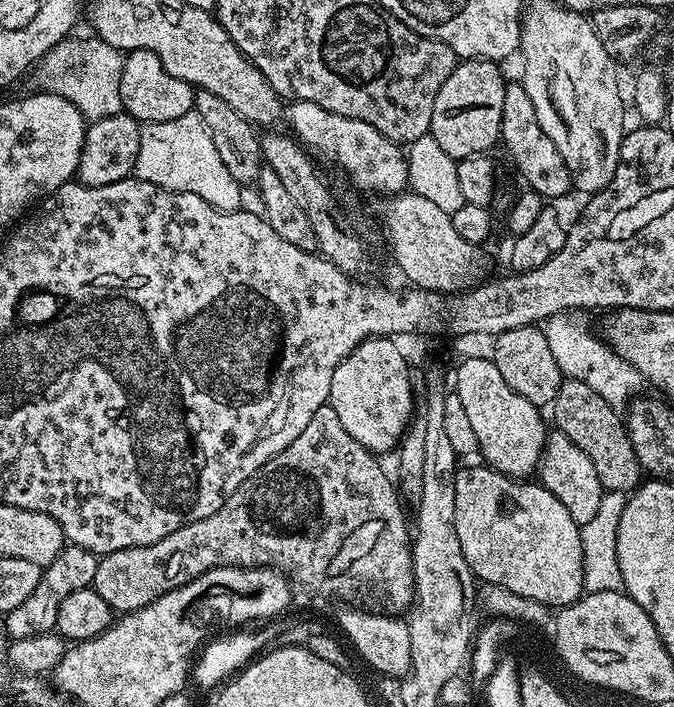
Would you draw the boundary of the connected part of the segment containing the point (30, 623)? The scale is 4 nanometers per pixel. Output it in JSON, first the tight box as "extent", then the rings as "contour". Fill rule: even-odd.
{"extent":[2,546,99,640],"contour":[[[65,546],[56,561],[41,571],[38,586],[34,586],[34,594],[30,594],[30,598],[26,598],[22,606],[10,610],[3,617],[2,622],[6,626],[9,637],[12,640],[22,640],[53,631],[58,622],[58,609],[61,608],[62,601],[70,594],[74,594],[74,590],[91,588],[99,565],[96,553],[85,548]]]}

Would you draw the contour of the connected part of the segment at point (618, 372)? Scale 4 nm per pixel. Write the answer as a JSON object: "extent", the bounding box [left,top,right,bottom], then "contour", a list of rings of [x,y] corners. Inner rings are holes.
{"extent":[542,317,644,407],"contour":[[[569,317],[549,319],[542,328],[544,337],[553,351],[554,362],[557,362],[561,375],[565,379],[582,381],[586,386],[606,398],[612,407],[623,407],[643,387],[644,381],[634,366],[605,344],[597,335],[590,336],[584,329],[578,329]]]}

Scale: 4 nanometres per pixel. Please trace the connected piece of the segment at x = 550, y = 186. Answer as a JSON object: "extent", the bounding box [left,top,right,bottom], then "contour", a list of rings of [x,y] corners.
{"extent":[500,83,573,202],"contour":[[[505,83],[502,98],[502,122],[500,123],[500,140],[502,148],[508,151],[510,159],[516,163],[520,176],[531,191],[543,196],[545,201],[556,202],[559,196],[573,191],[570,170],[566,162],[562,162],[562,154],[558,154],[558,146],[546,138],[546,130],[538,126],[538,114],[534,114],[534,102],[530,102],[530,94],[526,94],[523,83]]]}

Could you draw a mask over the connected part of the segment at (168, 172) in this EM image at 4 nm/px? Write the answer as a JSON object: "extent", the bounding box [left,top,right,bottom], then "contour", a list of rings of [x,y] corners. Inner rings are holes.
{"extent":[134,111,242,212],"contour":[[[195,111],[187,112],[182,118],[174,118],[170,122],[144,124],[141,127],[134,176],[137,180],[149,180],[151,184],[156,184],[159,188],[168,188],[172,192],[198,194],[198,198],[206,198],[210,206],[223,212],[235,212],[240,207],[239,196],[242,186],[230,176],[230,170],[226,170],[226,165],[214,146],[214,138],[210,138],[202,118],[197,116]]]}

